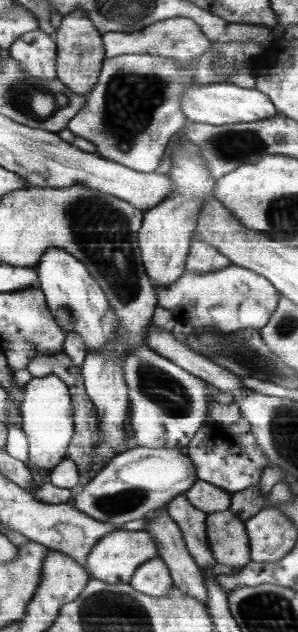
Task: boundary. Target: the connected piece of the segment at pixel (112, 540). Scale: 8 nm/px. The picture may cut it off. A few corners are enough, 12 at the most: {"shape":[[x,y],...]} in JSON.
{"shape":[[115,531],[87,557],[91,578],[130,583],[159,557],[152,533]]}

